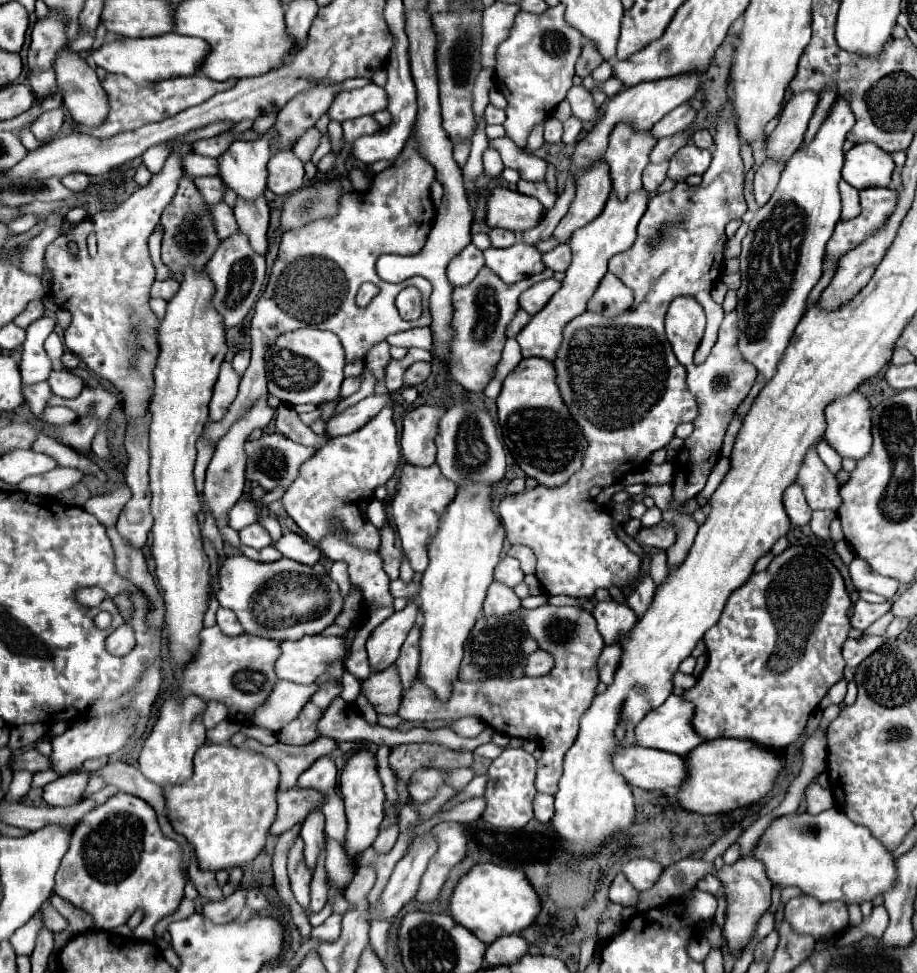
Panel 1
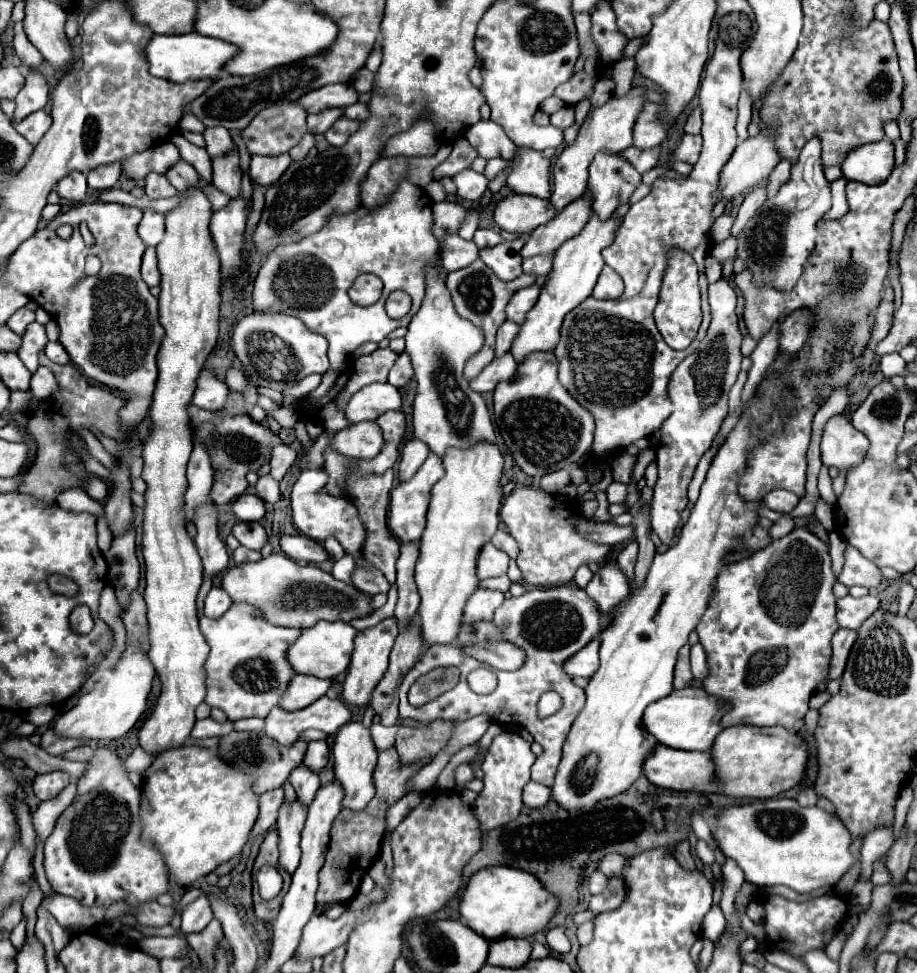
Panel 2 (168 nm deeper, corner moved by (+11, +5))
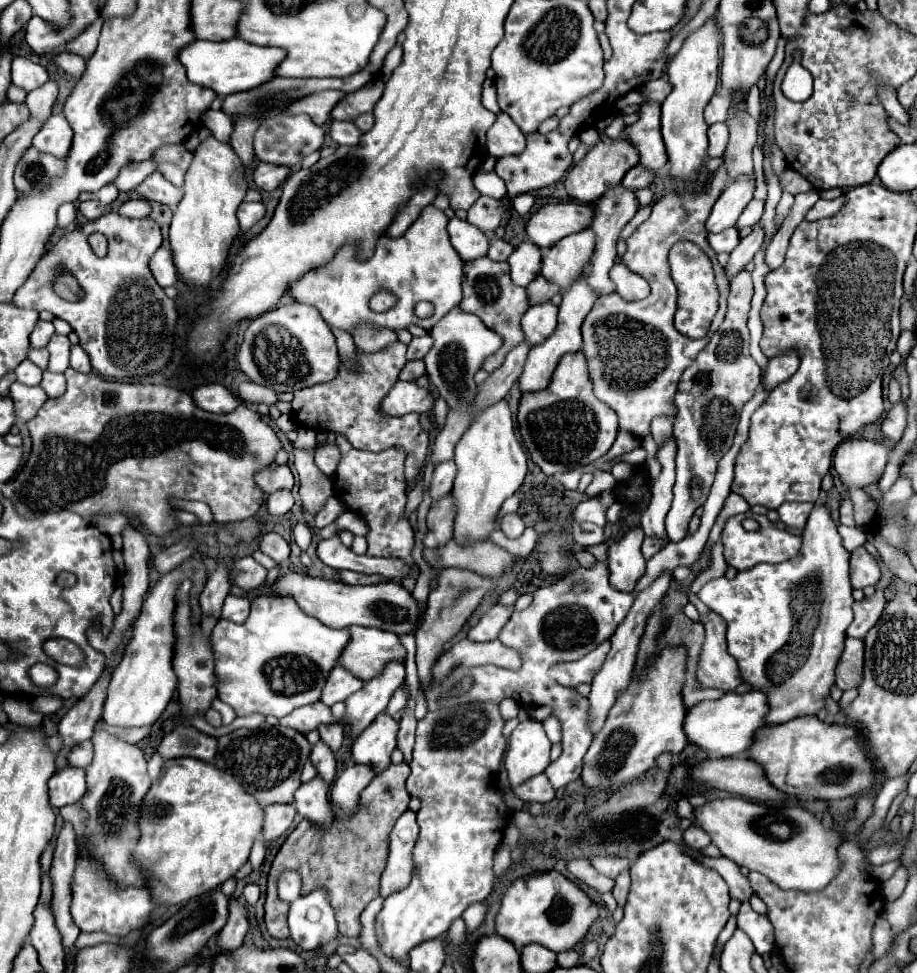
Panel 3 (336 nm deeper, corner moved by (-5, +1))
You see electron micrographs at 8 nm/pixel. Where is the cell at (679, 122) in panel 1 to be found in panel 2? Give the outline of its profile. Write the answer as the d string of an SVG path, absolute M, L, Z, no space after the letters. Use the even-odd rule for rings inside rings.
M646 103L634 123L634 147L638 149L650 149L650 147L658 147L664 139L666 139L666 129L664 125L658 121L658 113L660 105L658 103Z

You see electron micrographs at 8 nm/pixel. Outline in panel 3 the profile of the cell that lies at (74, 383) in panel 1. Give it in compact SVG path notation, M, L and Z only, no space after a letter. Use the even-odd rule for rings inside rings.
M44 371L44 379L42 379L40 387L42 387L42 389L48 393L48 397L60 397L60 395L64 393L64 389L66 389L64 375Z

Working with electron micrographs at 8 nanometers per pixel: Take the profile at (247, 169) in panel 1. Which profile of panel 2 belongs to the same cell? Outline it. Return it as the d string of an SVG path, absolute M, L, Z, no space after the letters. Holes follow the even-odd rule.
M206 127L202 135L204 135L204 139L206 139L206 151L208 151L210 157L224 155L224 153L232 147L232 137L230 137L228 129Z

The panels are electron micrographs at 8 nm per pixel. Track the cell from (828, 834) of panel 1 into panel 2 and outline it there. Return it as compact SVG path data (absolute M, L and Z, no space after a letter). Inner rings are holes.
M760 799L754 803L744 805L730 805L724 807L716 815L716 827L712 831L716 847L728 857L738 863L744 871L746 881L754 883L756 887L774 887L786 885L798 893L810 893L824 885L836 885L840 877L852 867L854 855L850 853L852 835L836 817L828 815L820 807L802 807L794 799Z

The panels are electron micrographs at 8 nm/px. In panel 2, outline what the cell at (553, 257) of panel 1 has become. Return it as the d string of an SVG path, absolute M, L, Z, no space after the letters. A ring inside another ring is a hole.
M530 257L530 259L524 259L522 269L528 275L548 275L552 269L552 259L550 257Z

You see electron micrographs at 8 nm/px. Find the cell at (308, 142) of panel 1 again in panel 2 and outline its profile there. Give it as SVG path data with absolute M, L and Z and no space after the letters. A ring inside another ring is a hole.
M324 109L324 113L316 113L316 115L308 115L308 131L310 133L326 133L328 127L342 117L342 109Z

